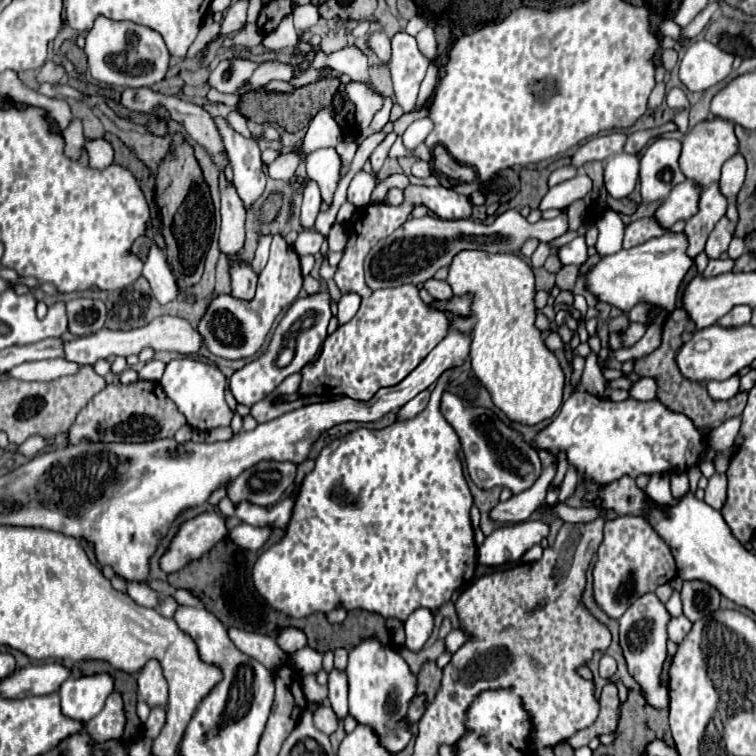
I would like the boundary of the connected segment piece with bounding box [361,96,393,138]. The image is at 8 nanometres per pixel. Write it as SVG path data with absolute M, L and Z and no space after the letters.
M383 96L383 108L381 108L379 112L375 112L371 126L369 126L367 130L363 130L363 132L361 132L361 138L367 138L369 134L373 134L373 132L381 130L381 128L385 126L385 122L389 122L389 112L391 112L391 106L393 106L393 100L391 100L389 96Z

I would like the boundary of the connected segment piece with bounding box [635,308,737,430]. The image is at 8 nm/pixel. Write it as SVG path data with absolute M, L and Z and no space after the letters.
M677 308L675 312L669 314L669 318L665 320L665 332L663 332L663 344L649 356L641 358L635 362L635 372L639 376L649 376L655 378L657 382L657 400L671 408L673 412L683 412L687 418L691 418L691 422L699 428L717 428L721 426L729 416L733 418L737 414L737 408L727 408L727 406L715 406L715 400L707 394L707 388L703 382L693 382L687 380L681 372L679 366L675 364L675 352L679 352L679 348L683 346L683 332L685 332L685 324L683 320L687 318L687 312L683 308Z

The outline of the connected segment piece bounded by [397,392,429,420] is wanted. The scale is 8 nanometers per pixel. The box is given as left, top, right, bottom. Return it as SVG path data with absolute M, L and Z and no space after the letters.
M419 392L419 396L411 398L407 404L403 404L403 408L397 410L397 420L409 420L415 418L429 402L429 392Z

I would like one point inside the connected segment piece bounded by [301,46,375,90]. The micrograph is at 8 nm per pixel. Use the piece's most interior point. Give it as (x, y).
(351, 61)

